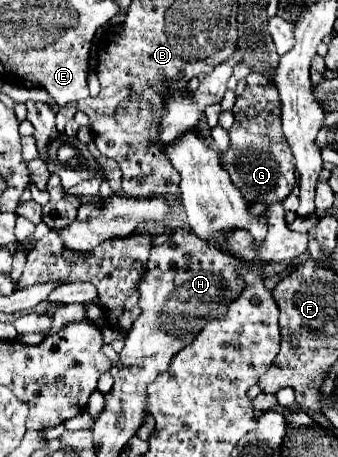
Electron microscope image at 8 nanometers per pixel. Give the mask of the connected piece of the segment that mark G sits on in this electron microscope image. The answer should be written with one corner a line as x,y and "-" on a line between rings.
269,84
243,90
243,94
237,96
233,114
235,122
227,130
231,146
221,154
223,168
233,170
231,174
239,174
231,176
231,180
249,204
261,202
269,206
285,200
291,194
297,178
293,154
285,142
285,136
281,134
281,100
277,88

